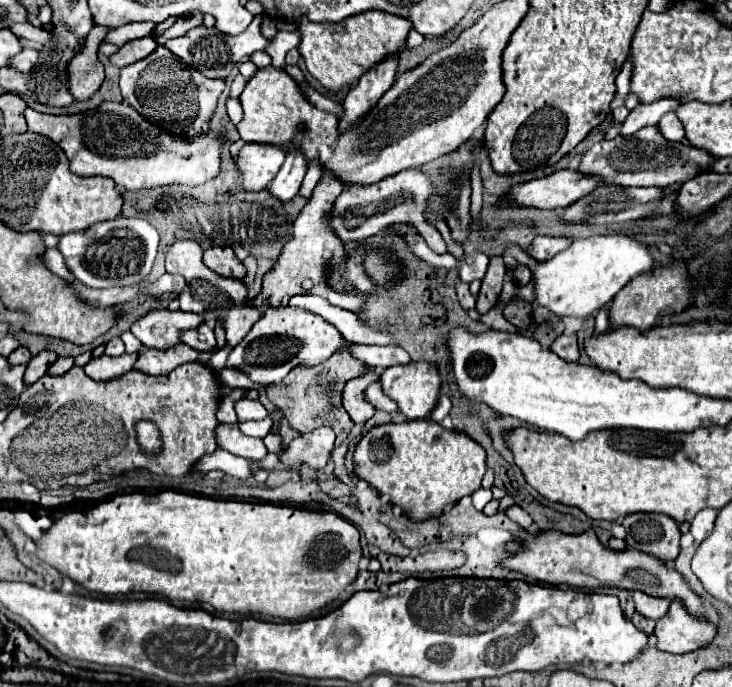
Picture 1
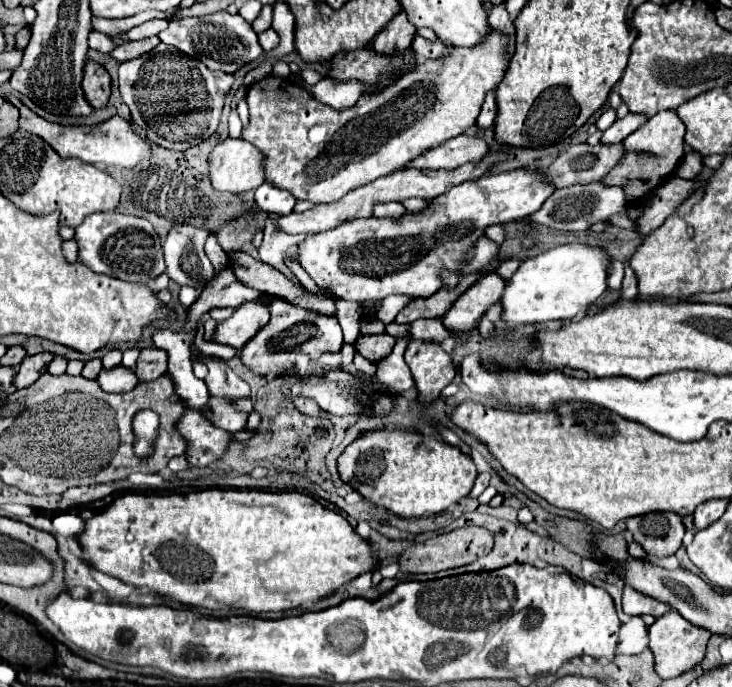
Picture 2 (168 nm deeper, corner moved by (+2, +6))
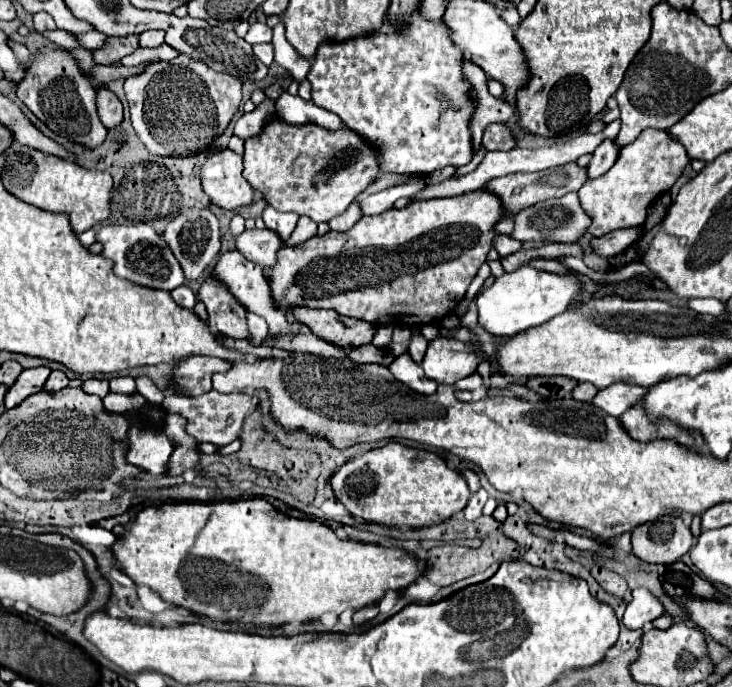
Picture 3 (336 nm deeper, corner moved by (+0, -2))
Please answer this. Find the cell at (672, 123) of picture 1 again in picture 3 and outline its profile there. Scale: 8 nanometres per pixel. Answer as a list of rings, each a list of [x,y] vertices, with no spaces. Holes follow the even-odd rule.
[[[643,131],[633,143],[619,149],[615,165],[605,175],[601,175],[601,179],[593,179],[579,189],[581,207],[591,217],[587,233],[591,233],[593,237],[601,237],[615,229],[641,227],[645,223],[649,203],[659,193],[671,189],[687,163],[689,155],[685,147],[669,139],[667,131]]]

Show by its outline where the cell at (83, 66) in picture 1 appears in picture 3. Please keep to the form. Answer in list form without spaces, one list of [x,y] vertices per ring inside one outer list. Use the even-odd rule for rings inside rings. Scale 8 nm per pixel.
[[[109,89],[97,91],[97,111],[107,129],[113,129],[123,121],[123,105]]]

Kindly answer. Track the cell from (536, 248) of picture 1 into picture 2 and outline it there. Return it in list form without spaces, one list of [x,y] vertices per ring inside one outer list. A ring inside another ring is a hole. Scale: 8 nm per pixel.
[[[509,259],[509,261],[504,261],[496,271],[504,279],[509,279],[516,272],[520,264],[521,260],[519,259]]]

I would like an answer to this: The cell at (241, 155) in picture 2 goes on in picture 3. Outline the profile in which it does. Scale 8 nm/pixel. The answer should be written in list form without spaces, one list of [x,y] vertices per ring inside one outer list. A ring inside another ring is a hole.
[[[231,149],[213,153],[201,167],[201,185],[213,205],[237,209],[253,201],[253,187],[245,181],[243,157]]]

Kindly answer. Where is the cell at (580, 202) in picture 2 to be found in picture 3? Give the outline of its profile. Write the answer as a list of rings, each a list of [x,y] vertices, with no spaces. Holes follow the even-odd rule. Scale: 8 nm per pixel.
[[[567,193],[559,199],[547,199],[541,201],[533,207],[527,207],[523,211],[519,211],[513,217],[513,231],[509,233],[509,237],[517,239],[517,241],[547,241],[547,243],[575,243],[589,227],[589,215],[585,215],[585,211],[581,211],[577,193]]]

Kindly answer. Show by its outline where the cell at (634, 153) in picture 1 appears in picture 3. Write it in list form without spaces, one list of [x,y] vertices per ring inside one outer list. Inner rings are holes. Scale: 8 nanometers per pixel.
[[[569,163],[569,165],[551,167],[547,171],[537,171],[537,173],[513,173],[513,175],[505,175],[505,177],[495,177],[485,185],[485,189],[495,193],[501,199],[503,213],[507,217],[513,217],[513,215],[517,215],[517,211],[531,207],[539,201],[561,197],[569,191],[579,191],[579,187],[583,183],[585,183],[585,169],[577,167],[575,163]]]

